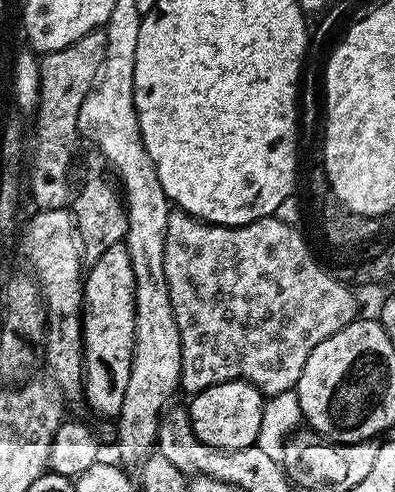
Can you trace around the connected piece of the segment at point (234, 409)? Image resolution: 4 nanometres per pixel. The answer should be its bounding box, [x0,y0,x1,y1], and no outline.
[186,382,265,450]

